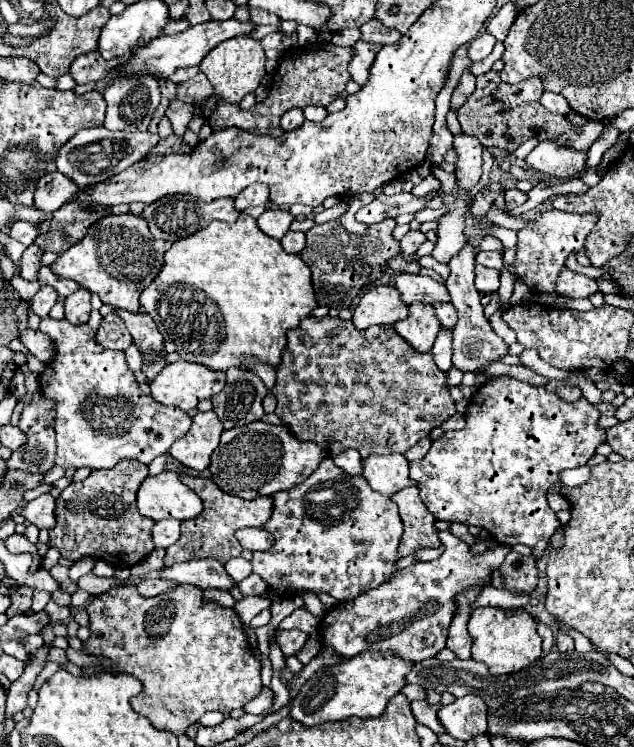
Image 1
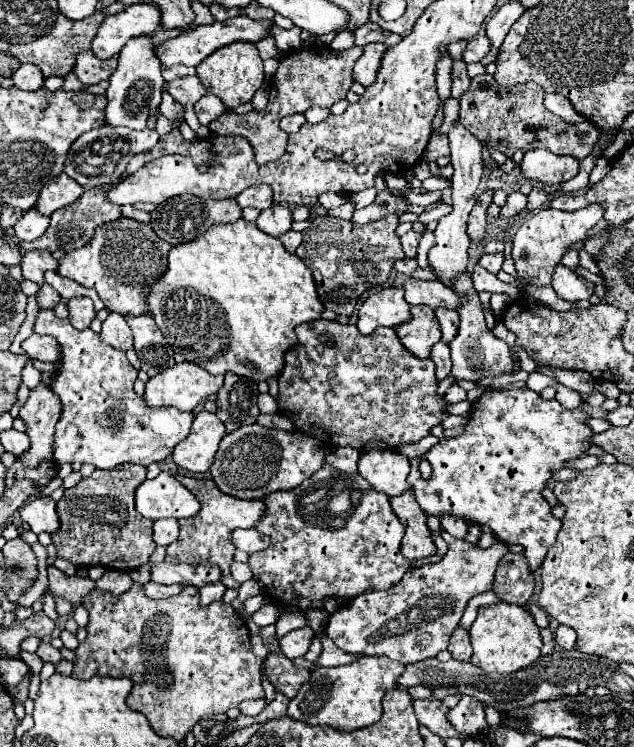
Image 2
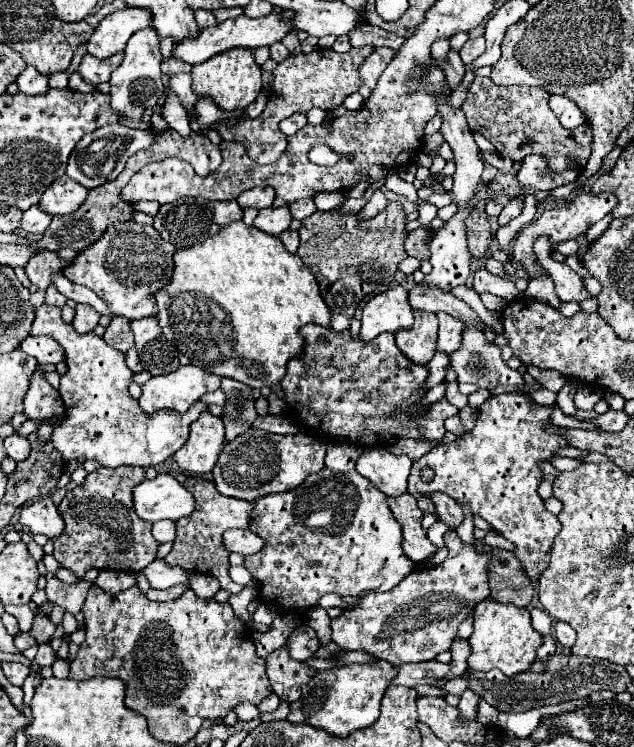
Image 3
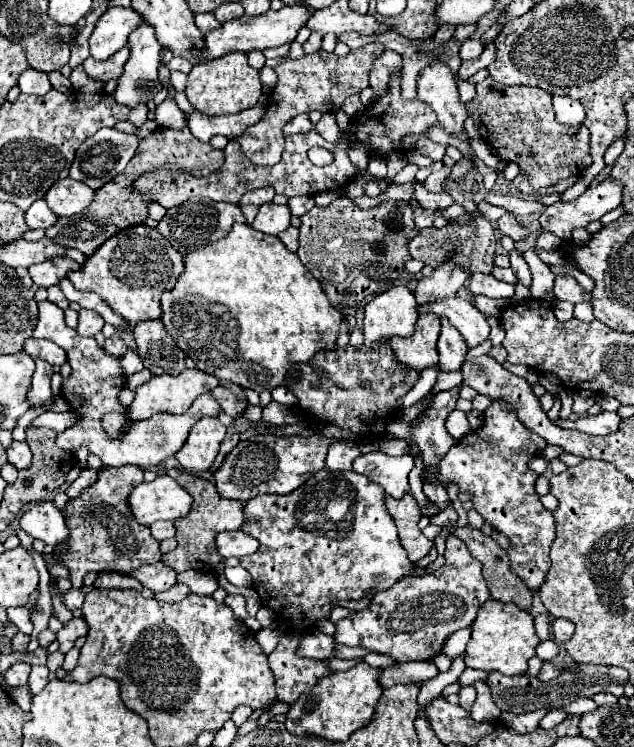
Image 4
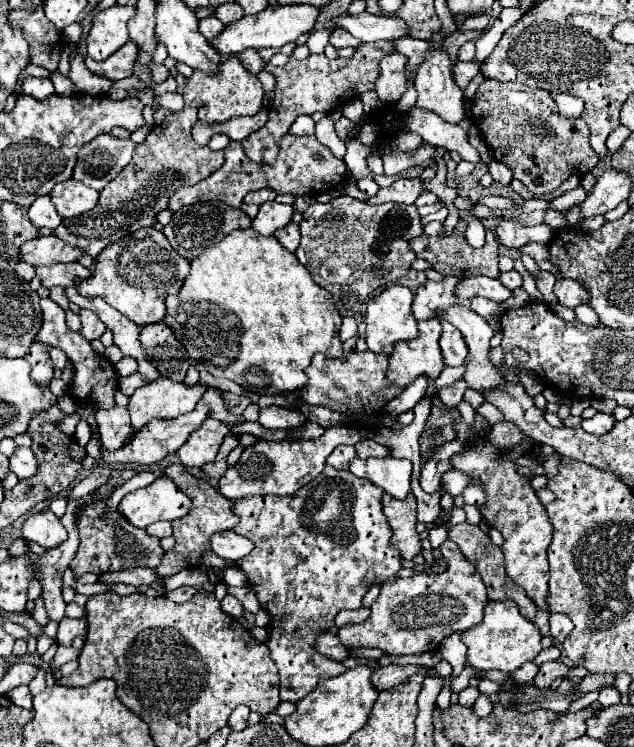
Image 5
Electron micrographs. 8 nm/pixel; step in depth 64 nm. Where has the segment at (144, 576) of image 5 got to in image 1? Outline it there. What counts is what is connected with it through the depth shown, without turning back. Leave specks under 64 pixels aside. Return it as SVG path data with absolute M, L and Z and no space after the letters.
M194 560L194 562L164 566L158 578L176 584L192 584L202 590L206 588L230 590L234 586L234 580L226 574L224 566L218 560Z

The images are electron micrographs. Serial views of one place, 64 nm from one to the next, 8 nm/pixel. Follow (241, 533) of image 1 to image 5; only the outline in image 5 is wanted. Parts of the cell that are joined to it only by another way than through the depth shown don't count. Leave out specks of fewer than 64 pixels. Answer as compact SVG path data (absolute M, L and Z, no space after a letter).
M218 532L210 538L210 548L214 554L226 560L240 560L248 552L252 552L252 542L248 538L236 536L234 532Z

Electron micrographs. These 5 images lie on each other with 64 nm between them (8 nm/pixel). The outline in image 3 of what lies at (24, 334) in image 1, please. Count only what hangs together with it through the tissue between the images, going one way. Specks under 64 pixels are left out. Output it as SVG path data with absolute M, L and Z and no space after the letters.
M28 336L20 348L38 360L38 364L58 364L64 360L64 350L50 336Z

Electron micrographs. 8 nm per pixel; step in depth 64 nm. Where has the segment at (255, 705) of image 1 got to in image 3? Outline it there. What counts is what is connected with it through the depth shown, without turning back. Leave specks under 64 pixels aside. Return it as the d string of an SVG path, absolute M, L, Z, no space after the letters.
M240 704L234 712L236 712L236 720L240 720L240 722L250 722L252 718L258 718L258 714L260 714L254 704Z

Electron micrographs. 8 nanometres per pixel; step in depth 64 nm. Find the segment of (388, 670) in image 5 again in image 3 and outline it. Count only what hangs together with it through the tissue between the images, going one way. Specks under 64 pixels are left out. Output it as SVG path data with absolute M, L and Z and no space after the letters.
M436 660L418 662L418 664L400 664L396 676L392 678L392 684L402 684L410 688L418 684L434 686L436 680L448 674L448 670L450 670L450 664L440 664Z

